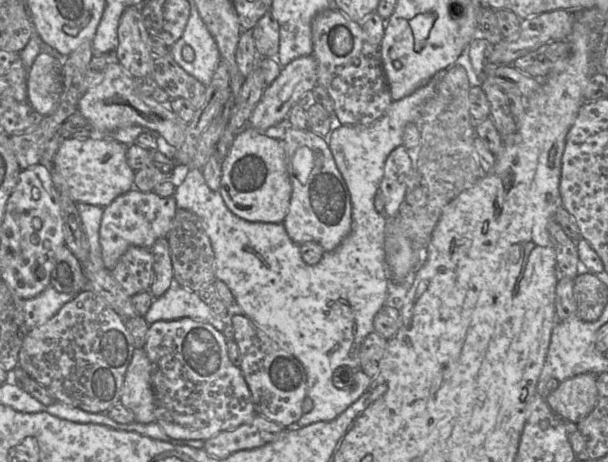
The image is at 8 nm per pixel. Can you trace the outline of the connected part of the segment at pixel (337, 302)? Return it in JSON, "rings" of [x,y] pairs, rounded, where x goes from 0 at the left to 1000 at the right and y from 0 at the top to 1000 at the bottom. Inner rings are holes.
{"rings":[[[722,162],[711,167],[701,182],[686,190],[676,203],[663,210],[658,216],[645,219],[630,249],[609,271],[561,271],[553,268],[543,290],[536,297],[539,303],[541,318],[546,327],[553,359],[559,370],[572,413],[576,418],[577,444],[579,444],[579,485],[576,504],[566,515],[561,528],[549,541],[533,545],[528,563],[518,574],[503,571],[493,545],[493,532],[484,526],[474,511],[469,489],[465,483],[436,483],[436,481],[411,481],[401,476],[385,461],[382,461],[368,439],[365,424],[360,413],[347,411],[331,372],[329,366],[316,364],[311,368],[303,392],[289,405],[285,426],[289,433],[291,450],[311,455],[317,459],[329,474],[334,496],[345,517],[347,532],[354,554],[354,597],[355,604],[365,608],[382,632],[388,656],[398,671],[398,677],[418,695],[426,708],[429,708],[449,736],[452,736],[459,749],[470,760],[484,768],[498,790],[505,814],[505,857],[515,868],[515,885],[508,894],[500,894],[495,905],[480,922],[470,929],[490,931],[521,913],[546,911],[561,898],[572,881],[584,872],[607,840],[612,820],[600,810],[595,801],[587,801],[582,814],[581,829],[576,838],[567,842],[556,842],[548,831],[548,807],[558,792],[574,792],[582,799],[592,799],[592,755],[599,732],[610,719],[615,716],[613,690],[618,677],[635,658],[640,639],[640,606],[643,595],[640,591],[640,578],[635,567],[633,552],[633,511],[635,511],[635,481],[637,472],[632,461],[623,461],[615,446],[615,429],[623,411],[627,390],[632,379],[632,359],[640,333],[653,318],[663,316],[663,290],[666,273],[671,266],[684,266],[691,251],[691,242],[699,223],[709,214],[717,199],[717,186],[722,173]]]}

